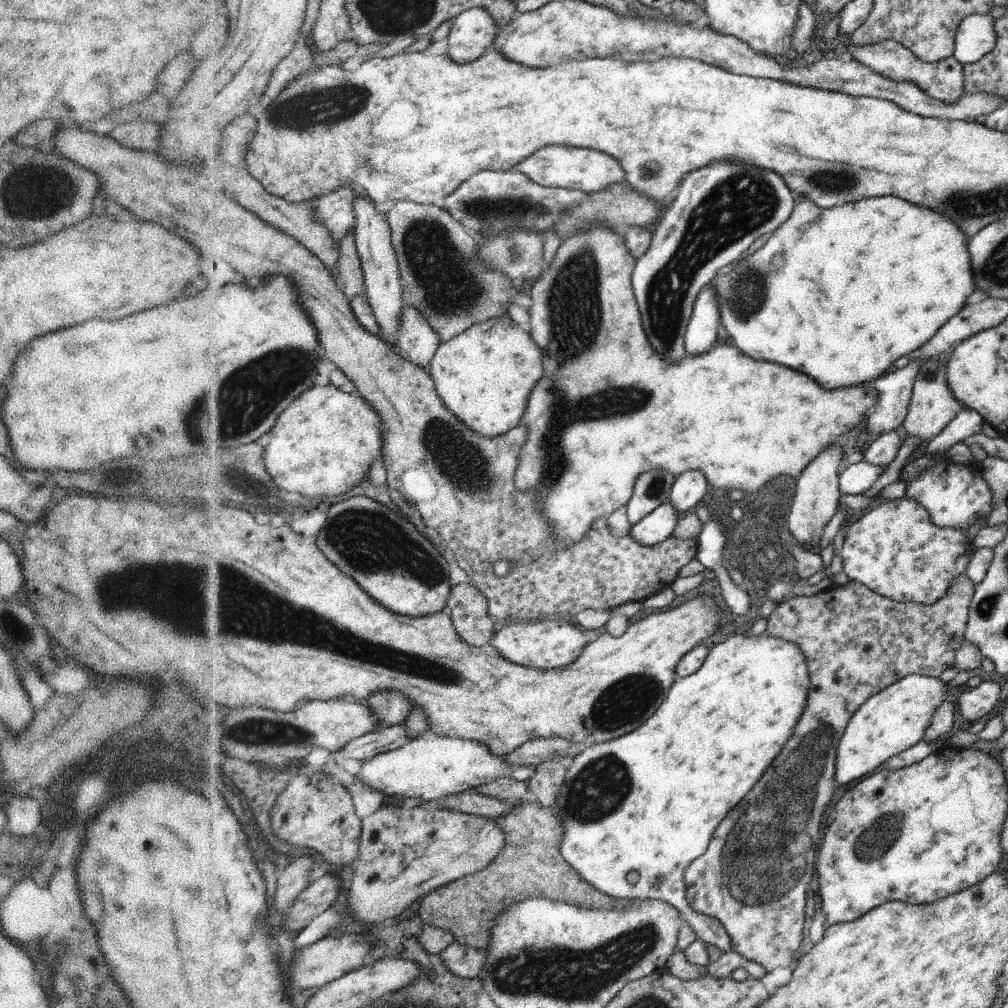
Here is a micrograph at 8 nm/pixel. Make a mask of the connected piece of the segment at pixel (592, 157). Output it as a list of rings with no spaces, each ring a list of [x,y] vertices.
[[[544,146],[536,150],[530,158],[520,162],[518,171],[526,174],[534,183],[548,188],[565,188],[568,190],[580,190],[584,194],[602,192],[604,188],[616,184],[616,182],[628,183],[626,172],[620,166],[620,162],[604,152],[592,149],[565,147],[565,146]]]

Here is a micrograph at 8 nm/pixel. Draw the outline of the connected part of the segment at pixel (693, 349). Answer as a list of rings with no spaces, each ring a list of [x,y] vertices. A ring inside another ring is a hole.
[[[712,284],[705,285],[694,301],[692,316],[684,334],[684,348],[690,356],[706,354],[717,344],[718,328],[720,328],[718,300]]]

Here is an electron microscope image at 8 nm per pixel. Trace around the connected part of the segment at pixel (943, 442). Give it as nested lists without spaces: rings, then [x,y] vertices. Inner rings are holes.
[[[963,407],[956,418],[926,444],[925,452],[928,454],[947,453],[952,446],[962,442],[968,436],[980,433],[982,424],[984,424],[984,418],[976,410]]]

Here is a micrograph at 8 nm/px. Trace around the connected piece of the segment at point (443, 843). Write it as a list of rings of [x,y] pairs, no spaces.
[[[416,799],[409,802],[386,802],[379,810],[365,818],[364,836],[358,862],[352,872],[352,885],[348,908],[352,916],[362,924],[382,924],[386,920],[398,920],[402,912],[422,896],[428,896],[444,885],[465,876],[474,876],[486,870],[496,856],[506,848],[506,836],[498,828],[496,819],[464,814],[460,810],[437,807],[426,809]]]

